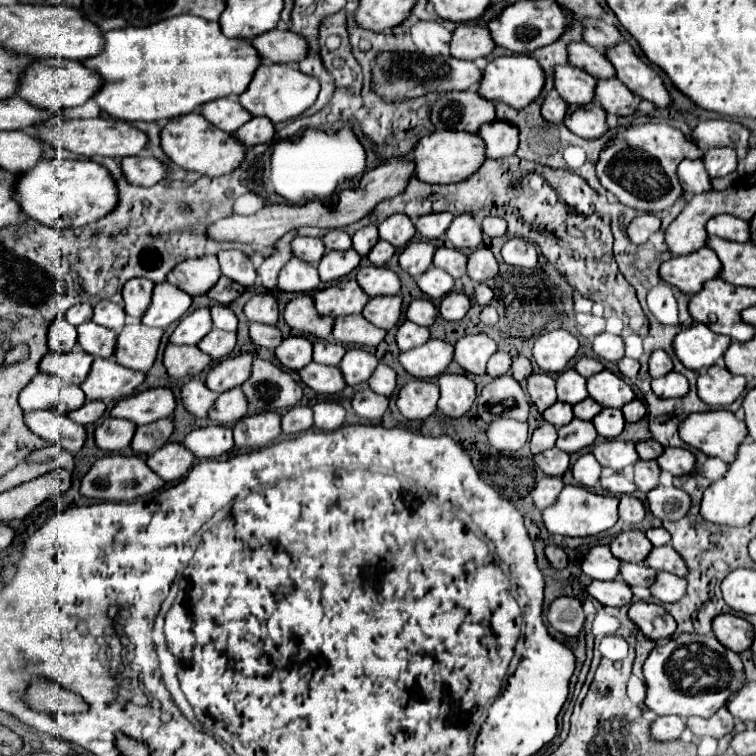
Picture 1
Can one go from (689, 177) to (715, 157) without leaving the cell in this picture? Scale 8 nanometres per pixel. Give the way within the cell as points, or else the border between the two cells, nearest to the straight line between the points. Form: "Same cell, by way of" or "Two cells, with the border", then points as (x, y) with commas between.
Two cells, with the border (702, 159), (702, 162), (704, 163), (704, 166), (706, 167), (708, 174), (713, 179)

